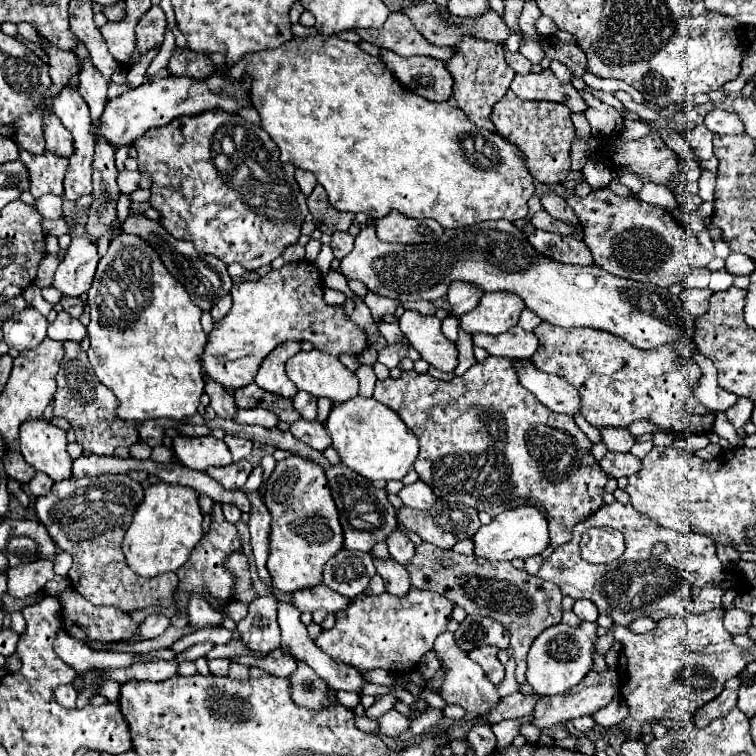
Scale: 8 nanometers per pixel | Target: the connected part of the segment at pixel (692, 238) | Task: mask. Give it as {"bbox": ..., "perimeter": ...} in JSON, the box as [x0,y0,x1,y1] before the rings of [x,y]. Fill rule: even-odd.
{"bbox":[565,188,713,288],"perimeter":[[[609,188],[593,190],[589,196],[569,196],[565,202],[575,210],[585,230],[585,244],[589,246],[597,266],[611,274],[669,288],[681,282],[693,268],[707,266],[713,254],[705,250],[693,232],[675,220],[665,208],[647,204],[635,194],[617,196]]]}

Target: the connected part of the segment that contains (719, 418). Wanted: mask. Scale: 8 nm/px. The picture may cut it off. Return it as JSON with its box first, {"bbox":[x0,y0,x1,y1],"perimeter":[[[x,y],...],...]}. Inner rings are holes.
{"bbox":[713,412,744,447],"perimeter":[[[717,412],[717,414],[715,414],[715,426],[713,426],[713,430],[715,430],[721,438],[726,439],[732,447],[744,446],[744,440],[737,435],[735,428],[730,422],[727,422],[727,418],[725,418],[723,412]]]}

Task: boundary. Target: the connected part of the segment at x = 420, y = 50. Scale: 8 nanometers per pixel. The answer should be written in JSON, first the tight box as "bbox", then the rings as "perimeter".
{"bbox":[355,14,453,62],"perimeter":[[[389,14],[381,28],[365,28],[365,32],[355,32],[361,40],[367,40],[379,48],[389,48],[401,56],[433,56],[441,62],[449,60],[453,54],[451,48],[437,48],[429,44],[411,24],[405,14]]]}

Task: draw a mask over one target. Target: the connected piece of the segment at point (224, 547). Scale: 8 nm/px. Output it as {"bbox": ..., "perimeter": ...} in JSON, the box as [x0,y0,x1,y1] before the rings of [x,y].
{"bbox":[177,504,243,610],"perimeter":[[[213,504],[211,508],[211,526],[209,532],[203,536],[203,540],[197,544],[197,548],[193,550],[189,562],[177,572],[179,576],[179,610],[187,610],[189,598],[193,594],[199,594],[203,600],[207,600],[207,596],[215,602],[229,602],[233,598],[233,574],[229,572],[229,568],[225,568],[225,556],[229,556],[229,552],[243,552],[241,548],[241,538],[239,532],[233,524],[229,524],[221,512],[221,504]]]}

